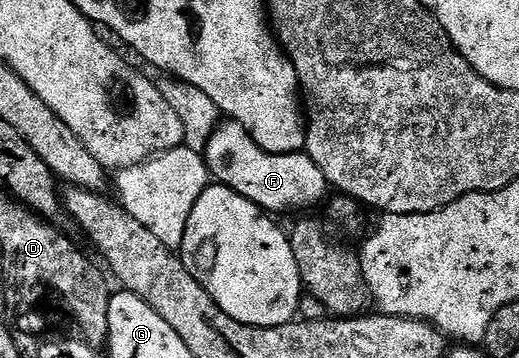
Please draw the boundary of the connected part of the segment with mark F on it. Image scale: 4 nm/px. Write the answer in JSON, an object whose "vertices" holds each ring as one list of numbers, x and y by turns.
{"vertices":[[221,122,202,154,208,162,208,174,217,184,234,189,234,193,254,201,269,213,296,211,307,203,323,204,324,194,330,191,330,184,322,169,314,165,307,153,266,153,266,149,262,149,252,140,241,123]]}

